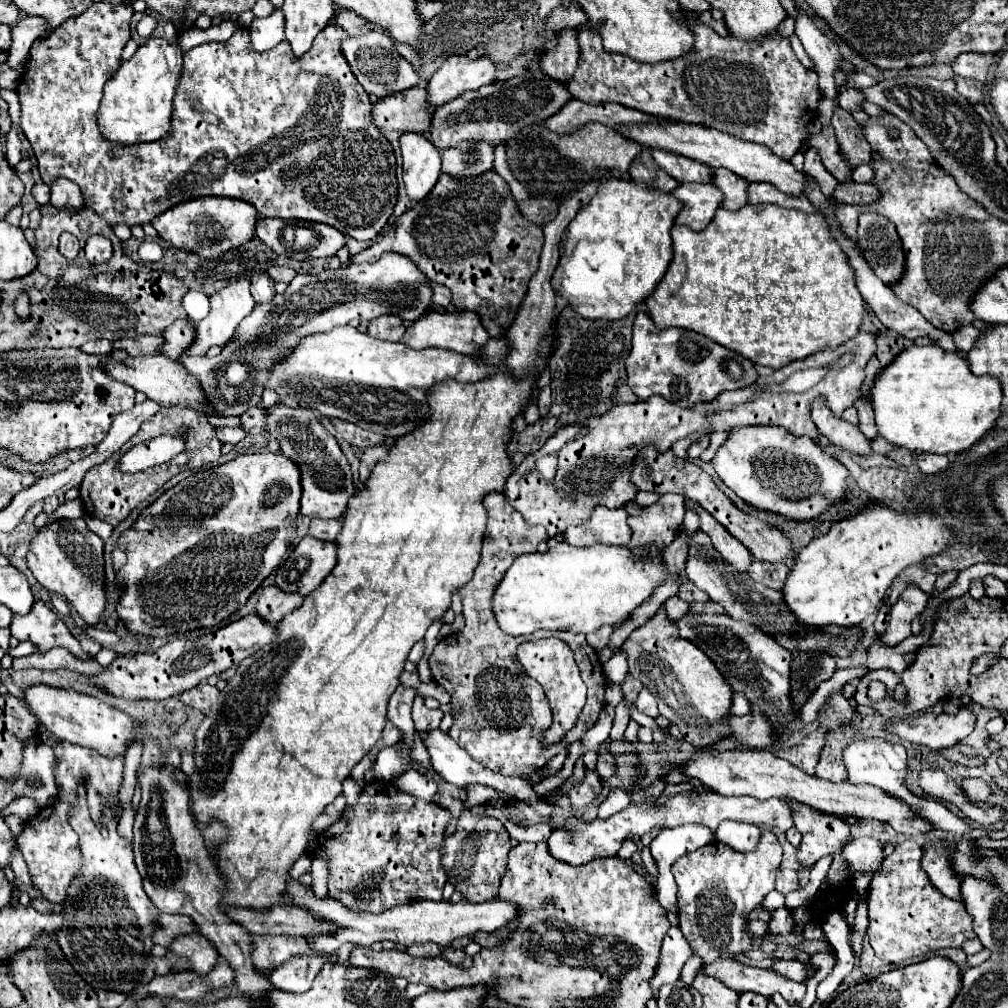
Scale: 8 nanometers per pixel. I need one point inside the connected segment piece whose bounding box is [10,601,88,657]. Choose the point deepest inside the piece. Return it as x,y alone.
41,626

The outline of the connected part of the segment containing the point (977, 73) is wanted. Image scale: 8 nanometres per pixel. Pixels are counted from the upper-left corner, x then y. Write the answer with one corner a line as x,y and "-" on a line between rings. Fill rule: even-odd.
962,53
956,57
952,69
954,69
954,75
960,75
960,77
972,77
972,79
978,79
982,83
986,83
988,79
988,67
992,65
994,61
994,55
982,55
982,53

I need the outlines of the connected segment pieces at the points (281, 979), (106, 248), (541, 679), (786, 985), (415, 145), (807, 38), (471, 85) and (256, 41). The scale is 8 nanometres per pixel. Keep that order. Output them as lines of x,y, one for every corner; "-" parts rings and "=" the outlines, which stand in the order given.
322,955
320,957
294,957
286,961
282,967
278,967
270,975
270,981
280,991
304,993
312,987
314,977
318,975
324,963
326,959
=
102,237
88,239
86,247
84,247
84,253
86,253
88,261
102,263
102,261
106,261
106,259
112,257
112,245
110,245
108,239
102,239
=
550,637
550,639
524,641
522,645
518,645
516,659
524,667
524,671
542,685
542,689
544,689
548,701
550,701
550,707
552,707
554,721
552,721
550,729
546,731
542,743
546,743
546,745
556,743
558,739
564,737
568,727
572,727
576,723
576,715
580,715
580,709
584,707
586,685
580,679
580,671
576,667
574,653
570,651
570,647
564,641
560,641
556,637
=
718,959
706,965
704,973
722,981
726,987
730,987
736,993
752,991
764,997
772,997
774,993
780,993
790,1005
800,1003
806,993
806,983
796,983
776,975
770,969
742,965
734,959
=
418,133
402,135
402,173
412,203
424,199
440,177
440,151
=
796,7
798,17
796,17
796,35
802,41
806,53
812,57
816,65
816,73
820,77
820,91
822,93
834,93
836,91
836,81
834,81
834,71
838,71
838,59
840,51
836,41
832,41
826,33
822,33
816,23
=
452,55
440,65
426,85
428,107
440,107
464,91
474,91
492,81
494,63
488,57
468,59
466,55
=
276,9
268,17
254,17
254,21
248,25
250,43
256,51
268,51
276,47
280,41
284,41
284,15
280,9

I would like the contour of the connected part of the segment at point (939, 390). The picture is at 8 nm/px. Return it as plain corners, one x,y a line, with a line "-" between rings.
912,345
910,349
902,351
890,367
886,367
880,373
880,377
872,387
870,401
876,413
876,425
880,437
912,453
926,451
936,455
948,455
948,453
968,451
990,431
990,427
994,427
1000,415
1002,389
998,379
994,379
992,375
974,377
968,367
968,361
958,353
942,351
938,345
926,345
926,347

